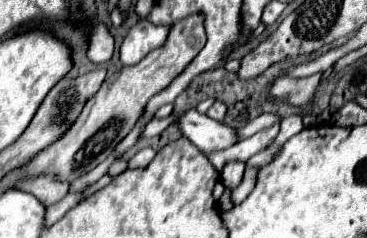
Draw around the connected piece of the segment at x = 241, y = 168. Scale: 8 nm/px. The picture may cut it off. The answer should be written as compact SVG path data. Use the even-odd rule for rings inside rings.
M231 161L225 165L225 169L221 171L221 183L227 187L227 189L235 189L241 181L243 181L243 173L245 173L245 163L239 163L239 161Z

